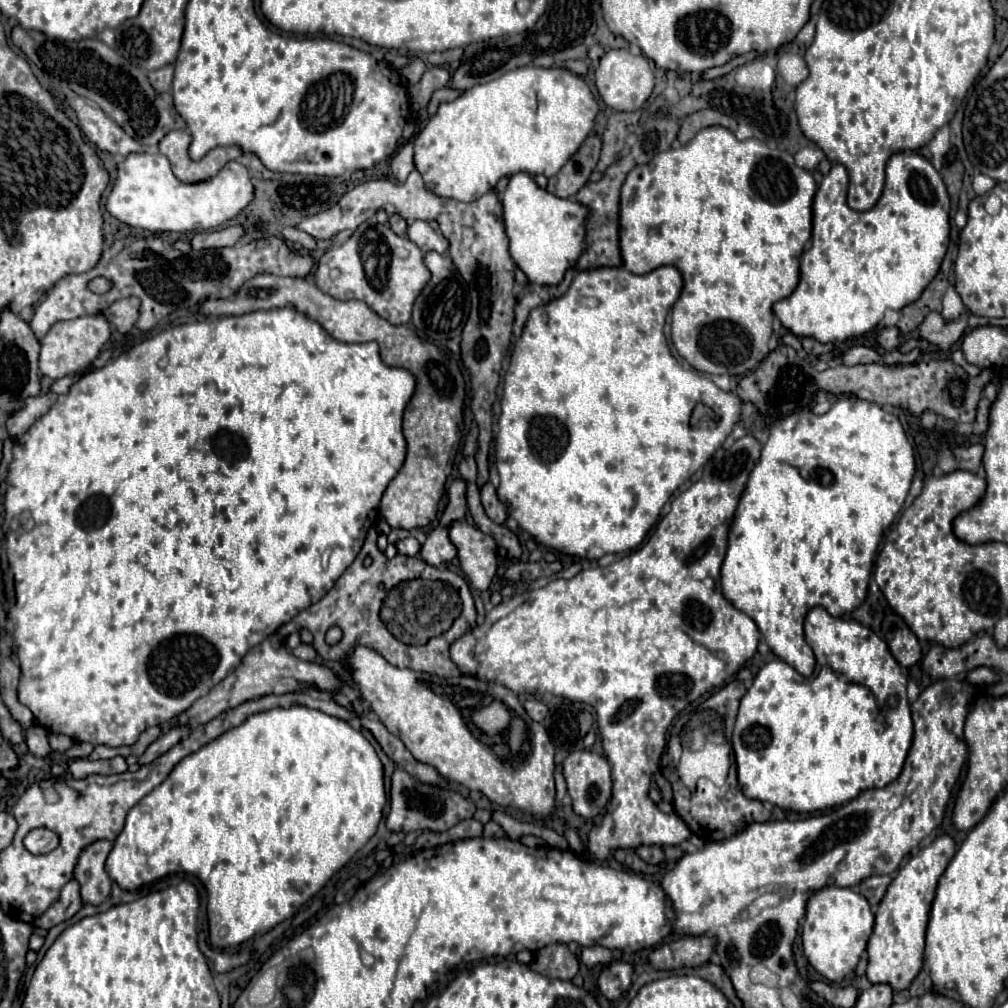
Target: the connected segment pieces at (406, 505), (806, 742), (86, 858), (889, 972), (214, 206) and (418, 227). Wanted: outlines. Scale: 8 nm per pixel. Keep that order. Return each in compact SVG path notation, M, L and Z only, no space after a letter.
M258 274L256 278L244 282L244 286L232 298L204 302L198 314L208 318L248 314L256 310L272 310L284 306L306 314L340 342L376 342L380 346L380 356L384 364L406 368L414 374L416 390L404 410L404 438L408 444L406 462L384 490L380 514L392 528L414 530L418 526L428 526L438 514L438 502L444 492L444 482L452 472L452 462L462 440L462 406L466 392L458 362L450 356L444 356L434 344L420 340L412 328L390 324L360 300L336 300L316 288L316 284L308 278Z
M816 606L806 614L804 632L806 632L806 640L808 640L810 648L814 650L816 662L818 662L814 676L800 678L800 674L786 662L782 662L782 660L768 662L758 672L758 676L754 678L754 684L750 686L750 690L744 694L744 698L740 702L738 718L736 718L734 732L732 732L732 748L734 748L736 768L738 768L738 784L744 790L746 798L770 802L770 804L780 806L782 810L790 808L794 812L816 812L816 810L840 806L844 802L850 802L852 798L856 798L860 792L864 792L868 788L884 788L886 784L896 780L902 770L902 764L906 760L910 742L912 742L912 718L910 718L910 704L906 698L906 676L904 676L900 664L890 654L888 644L882 638L878 638L870 628L862 626L860 622L856 622L852 618L830 616L822 606Z
M100 840L90 844L74 870L74 878L82 886L82 900L88 904L100 904L110 896L112 880L104 868L104 862L112 850L112 842Z
M946 834L938 836L928 848L922 848L912 860L908 860L900 868L892 884L888 886L884 898L878 904L874 932L868 938L868 946L866 946L866 952L868 952L866 976L872 984L890 982L890 986L898 992L908 988L910 982L920 972L922 960L924 960L924 932L926 932L936 884L944 868L952 860L954 852L956 852L954 840Z
M136 152L128 154L118 164L116 180L106 198L106 210L116 220L150 232L200 232L236 218L252 202L252 198L254 186L248 170L238 162L228 162L210 180L186 184L172 174L170 162L164 154Z
M416 220L408 226L408 238L422 250L422 252L430 252L430 250L436 250L436 252L446 252L448 250L448 240L430 228L428 222L424 220Z

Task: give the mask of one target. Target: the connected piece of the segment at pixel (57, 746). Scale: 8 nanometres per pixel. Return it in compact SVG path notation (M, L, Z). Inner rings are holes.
M52 732L48 734L48 742L50 742L52 750L56 750L56 752L66 752L74 744L72 738L68 738L64 734L52 734Z

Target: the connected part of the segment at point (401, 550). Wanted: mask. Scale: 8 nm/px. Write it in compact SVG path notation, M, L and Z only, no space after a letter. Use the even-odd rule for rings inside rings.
M410 536L410 538L398 540L396 550L398 550L398 554L404 554L404 556L416 556L420 552L420 542Z

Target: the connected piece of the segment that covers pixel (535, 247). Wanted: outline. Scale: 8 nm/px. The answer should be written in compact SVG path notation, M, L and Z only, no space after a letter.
M514 174L514 176L518 176L518 178L510 178L508 186L502 194L502 218L504 218L504 228L506 228L506 236L508 236L508 252L510 252L512 260L516 262L516 266L524 270L524 274L528 276L530 282L558 284L562 280L564 272L576 264L578 256L584 250L584 218L586 218L588 210L584 210L584 206L580 206L572 200L558 198L558 196L538 188L534 178L530 178L528 174Z

